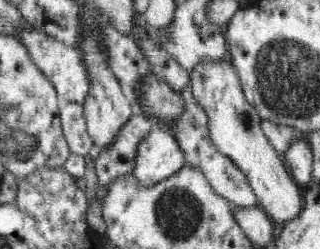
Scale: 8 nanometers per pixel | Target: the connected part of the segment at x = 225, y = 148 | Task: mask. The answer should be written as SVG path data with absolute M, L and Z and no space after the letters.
M199 61L199 65L191 72L194 101L206 111L211 143L215 150L230 158L246 174L259 205L279 231L286 223L298 217L298 211L302 211L301 187L293 178L284 158L278 157L279 153L276 153L276 149L262 132L262 119L246 101L238 72L230 63L232 61Z

